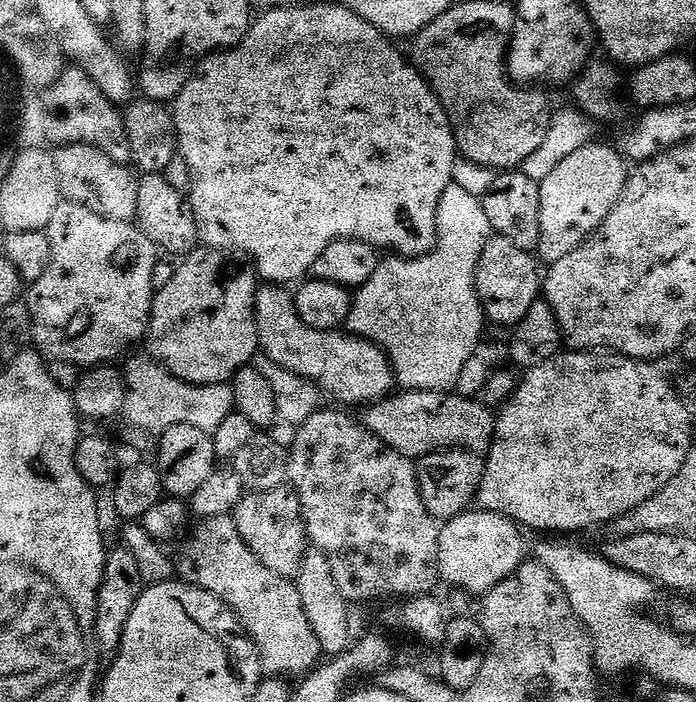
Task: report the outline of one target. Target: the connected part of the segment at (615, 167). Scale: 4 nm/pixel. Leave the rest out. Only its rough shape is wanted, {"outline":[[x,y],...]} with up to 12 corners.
{"outline":[[590,142],[540,185],[549,265],[583,244],[620,200],[629,165]]}

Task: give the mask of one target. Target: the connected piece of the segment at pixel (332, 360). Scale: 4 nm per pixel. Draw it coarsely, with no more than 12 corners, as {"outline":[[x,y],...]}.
{"outline":[[287,287],[256,294],[260,352],[340,406],[393,395],[377,344],[298,318]]}

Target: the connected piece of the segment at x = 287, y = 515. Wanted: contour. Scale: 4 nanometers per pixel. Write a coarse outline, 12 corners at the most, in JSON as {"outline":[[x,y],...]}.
{"outline":[[295,491],[248,492],[234,519],[273,577],[300,573],[310,541]]}

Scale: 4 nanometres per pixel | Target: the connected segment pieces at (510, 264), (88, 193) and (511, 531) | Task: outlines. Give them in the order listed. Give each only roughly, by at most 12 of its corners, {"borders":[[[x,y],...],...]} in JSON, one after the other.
{"borders":[[[489,235],[476,289],[484,315],[521,324],[542,296],[541,261]],[[89,144],[54,155],[65,201],[135,221],[140,181]],[[469,510],[440,530],[440,579],[486,594],[525,563],[521,525]]]}

